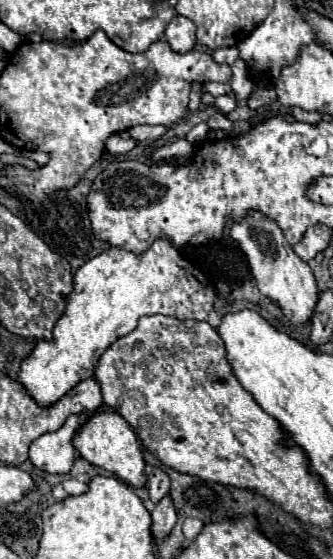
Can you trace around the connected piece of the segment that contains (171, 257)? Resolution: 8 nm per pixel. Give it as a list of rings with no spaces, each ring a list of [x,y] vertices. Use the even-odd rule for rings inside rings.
[[[166,238],[156,240],[144,254],[134,254],[122,248],[110,248],[76,270],[74,290],[70,292],[70,296],[66,296],[66,308],[52,328],[52,340],[36,342],[30,356],[22,362],[16,380],[26,388],[26,392],[34,398],[38,406],[52,406],[78,382],[94,376],[94,368],[104,350],[118,338],[132,332],[140,316],[166,314],[178,320],[208,320],[216,298],[216,290],[208,288],[208,280],[202,278],[202,274],[190,262],[182,260],[180,252]]]

